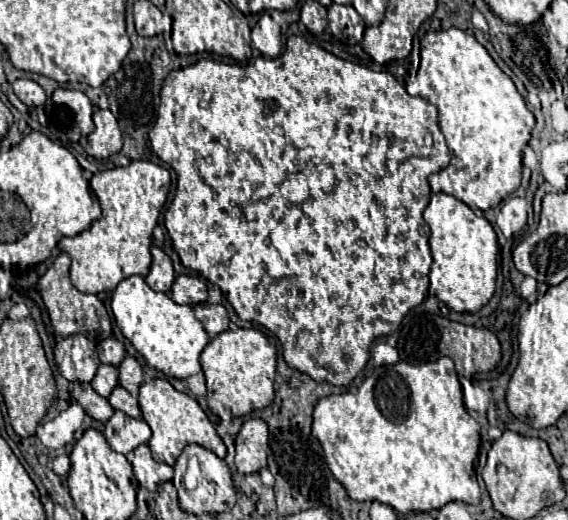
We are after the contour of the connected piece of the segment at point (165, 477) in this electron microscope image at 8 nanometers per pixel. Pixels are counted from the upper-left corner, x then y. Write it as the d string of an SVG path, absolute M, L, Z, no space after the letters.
M140 445L136 447L130 455L128 455L132 467L134 467L134 475L140 483L140 487L146 487L148 491L156 491L156 487L160 483L166 483L172 479L172 467L166 463L158 463L152 459L148 445Z

